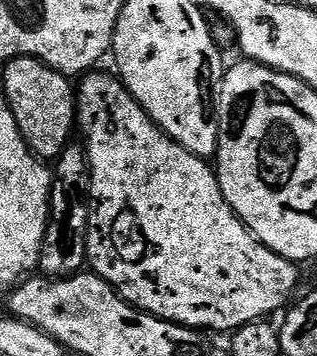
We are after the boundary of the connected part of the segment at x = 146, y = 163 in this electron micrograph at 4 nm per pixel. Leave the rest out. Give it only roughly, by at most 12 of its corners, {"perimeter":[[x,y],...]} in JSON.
{"perimeter":[[117,76],[76,85],[86,259],[129,305],[233,331],[299,266]]}

